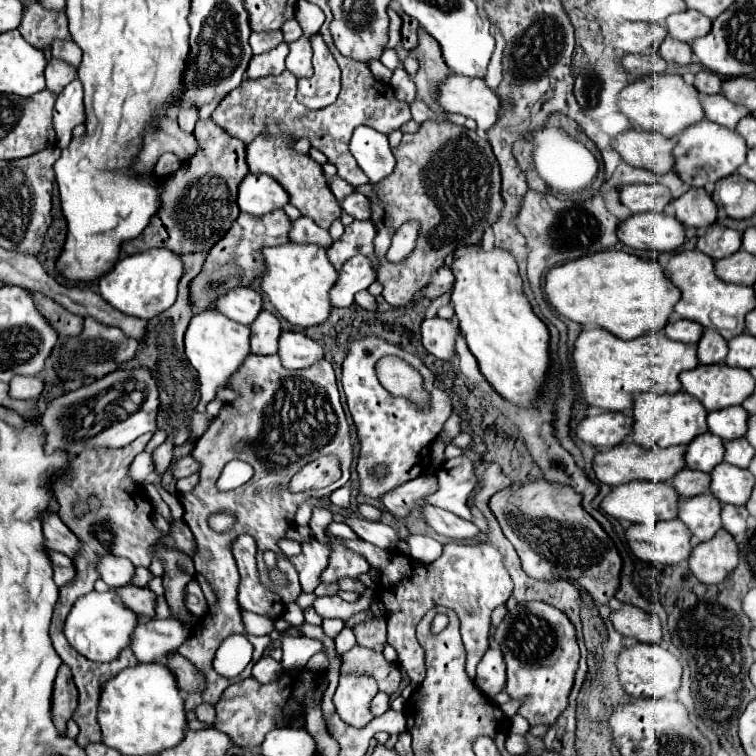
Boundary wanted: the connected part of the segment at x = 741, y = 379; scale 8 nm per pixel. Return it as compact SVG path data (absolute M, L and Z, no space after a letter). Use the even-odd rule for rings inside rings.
M697 365L679 375L683 389L697 397L707 411L741 405L753 391L755 383L747 369L727 365Z

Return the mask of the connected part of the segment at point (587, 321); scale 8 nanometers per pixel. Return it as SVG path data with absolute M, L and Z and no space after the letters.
M606 250L569 261L565 265L553 267L545 279L545 295L549 305L565 319L577 321L579 325L601 327L615 337L635 339L639 335L656 333L665 327L675 303L679 301L679 291L669 283L654 251L636 250L636 254L623 250Z

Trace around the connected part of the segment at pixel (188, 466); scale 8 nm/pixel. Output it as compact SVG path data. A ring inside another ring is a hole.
M191 455L181 457L179 461L175 461L175 463L171 465L171 473L173 473L175 479L187 477L187 475L191 475L191 473L195 473L195 471L199 471L199 463L197 463Z

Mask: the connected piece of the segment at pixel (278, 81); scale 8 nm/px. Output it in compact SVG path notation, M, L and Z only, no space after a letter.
M329 35L329 49L333 51L341 67L341 95L327 109L311 111L303 107L295 99L295 77L291 75L291 71L283 71L281 75L269 75L269 77L261 77L255 81L245 79L241 87L233 89L217 105L217 109L211 115L211 121L223 127L231 137L237 137L245 143L249 143L261 133L293 137L293 139L307 137L311 141L311 147L319 149L329 159L329 163L337 167L337 175L345 179L347 183L351 183L353 187L357 187L357 185L363 185L363 171L357 167L349 151L349 139L355 127L369 125L377 131L395 131L411 119L411 111L407 103L395 97L391 85L385 85L373 77L367 63L343 57L337 49L333 49L331 35Z

